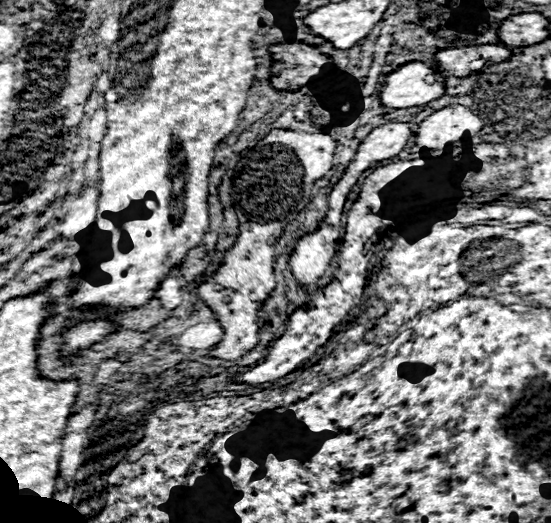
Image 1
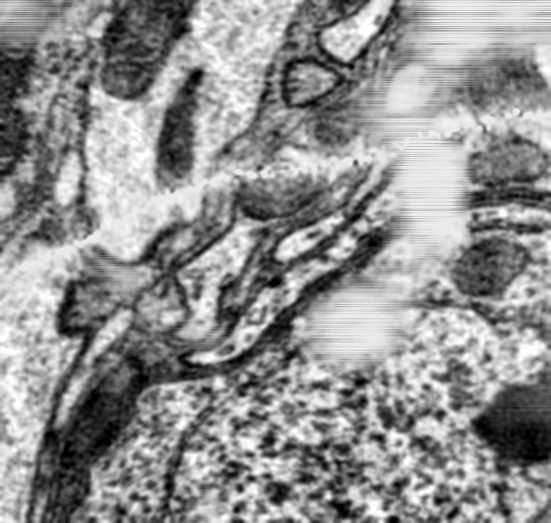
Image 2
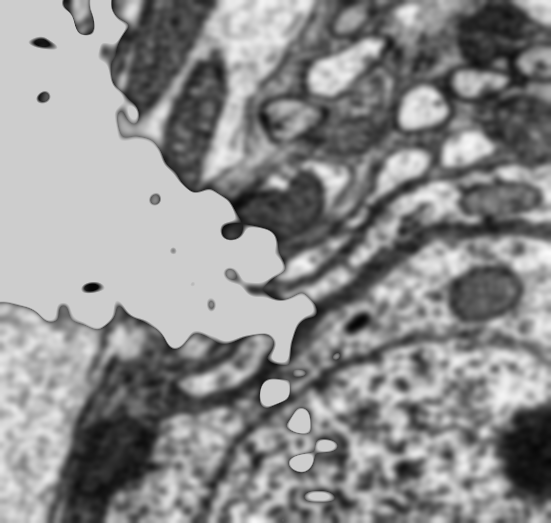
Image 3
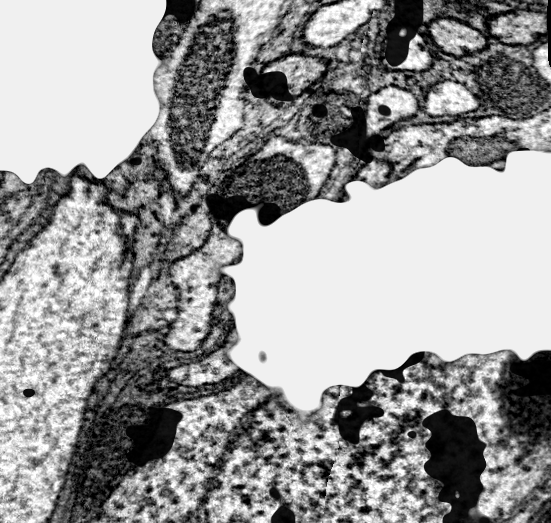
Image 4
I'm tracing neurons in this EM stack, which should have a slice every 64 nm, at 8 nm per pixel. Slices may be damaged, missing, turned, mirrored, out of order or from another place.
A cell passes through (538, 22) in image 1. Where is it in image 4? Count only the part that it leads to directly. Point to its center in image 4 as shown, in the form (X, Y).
(521, 27)

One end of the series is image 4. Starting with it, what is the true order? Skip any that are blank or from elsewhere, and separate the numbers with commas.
4, 3, 2, 1

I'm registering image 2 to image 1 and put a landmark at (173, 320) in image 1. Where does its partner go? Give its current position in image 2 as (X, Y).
(155, 299)

